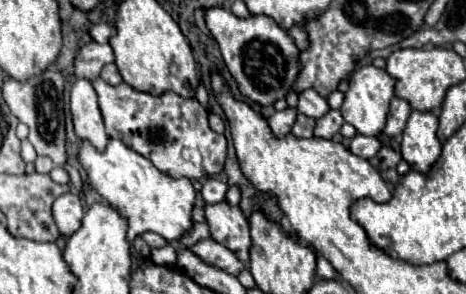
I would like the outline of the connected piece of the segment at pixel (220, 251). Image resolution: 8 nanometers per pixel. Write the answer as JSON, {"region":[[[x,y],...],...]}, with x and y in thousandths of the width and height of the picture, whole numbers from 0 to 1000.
{"region":[[[455,810],[429,816],[416,837],[408,837],[403,850],[412,864],[421,864],[425,878],[433,878],[442,898],[455,898],[455,905],[489,925],[489,932],[502,932],[502,939],[524,912],[519,891],[511,891],[511,878],[502,878],[502,864],[494,864],[494,850],[485,837],[468,830]]]}

